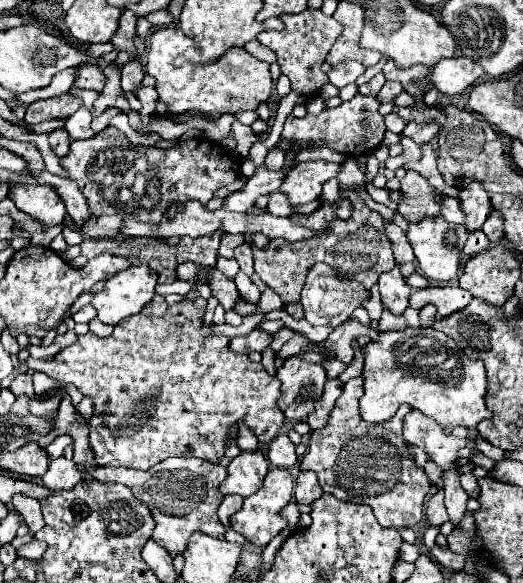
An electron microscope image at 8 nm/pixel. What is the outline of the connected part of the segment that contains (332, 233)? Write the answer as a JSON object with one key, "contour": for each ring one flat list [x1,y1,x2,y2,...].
{"contour":[[353,158,345,160,340,166,337,178,339,191,341,191,339,201,345,201,345,197,349,197,349,201,353,201,353,213,351,213,349,221,333,221,333,209,337,209,337,201,325,203,309,215,293,213,291,221,297,221,299,225,305,225,307,229,325,229,325,225,329,225,329,233,317,233,317,237,311,237,309,241,295,241,295,243,273,239,273,241,269,241,269,245,265,249,251,245,253,257,255,257,255,271,259,273,259,277,263,279,265,285,269,285,273,291,277,291,281,295,283,303,299,301,299,293,303,289,305,277,307,277,309,269,319,261,331,265,341,277,361,281,367,289,371,289,377,283,381,273,391,271,395,267,393,243,385,235,385,227,383,227,385,221,379,213,371,211,363,203,363,199,357,191,361,187,358,184,365,179,365,174,359,169,358,163]]}

